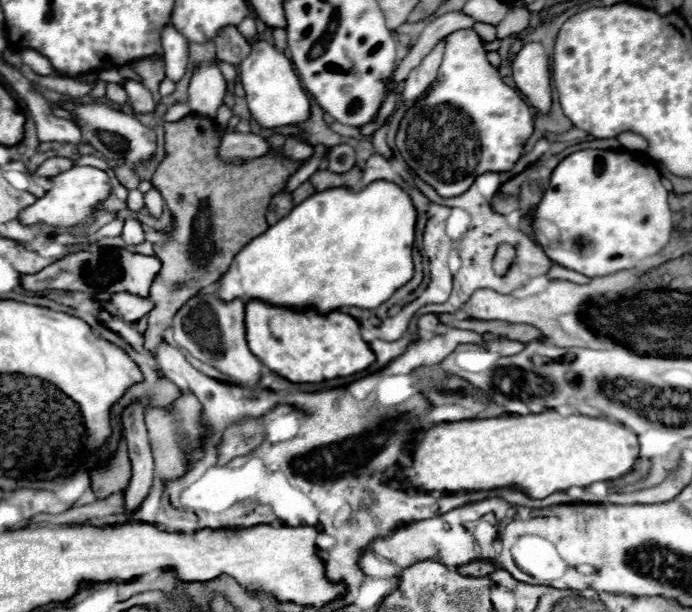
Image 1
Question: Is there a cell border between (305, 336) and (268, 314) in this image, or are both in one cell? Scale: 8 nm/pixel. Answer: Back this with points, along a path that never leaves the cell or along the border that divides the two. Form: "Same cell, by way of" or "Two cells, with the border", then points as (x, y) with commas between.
Same cell, by way of (289, 318)

